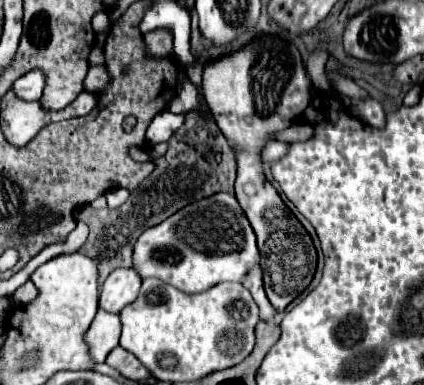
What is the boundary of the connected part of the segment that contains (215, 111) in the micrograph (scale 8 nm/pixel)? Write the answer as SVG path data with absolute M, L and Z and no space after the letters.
M261 33L259 39L239 51L205 63L201 87L215 123L237 153L235 197L257 235L265 293L271 305L283 311L311 283L317 253L309 233L283 205L273 185L267 183L259 151L271 139L271 133L293 125L309 103L311 83L301 53L283 37Z

